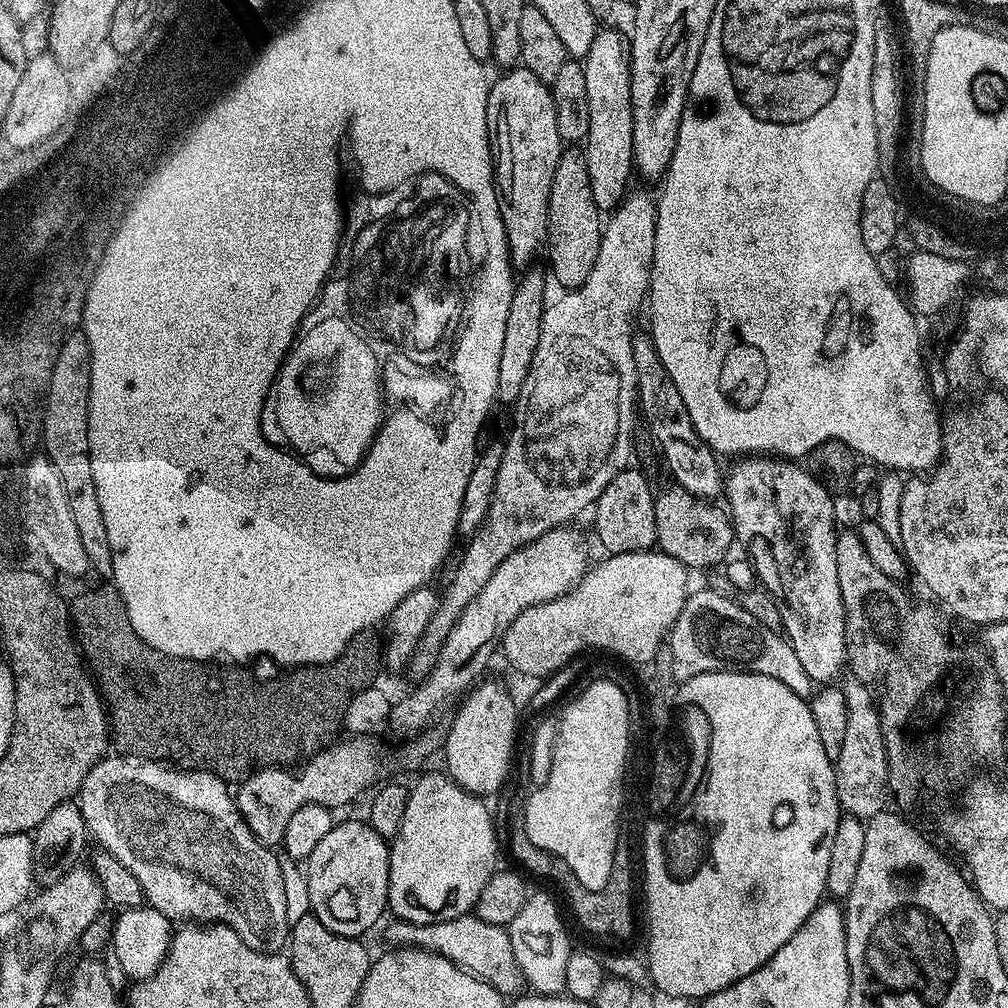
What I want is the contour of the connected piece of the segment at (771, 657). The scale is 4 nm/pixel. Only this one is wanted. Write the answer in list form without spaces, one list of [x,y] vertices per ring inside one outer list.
[[[693,591],[689,595],[666,637],[666,647],[672,655],[671,679],[676,682],[707,672],[749,672],[766,674],[805,698],[814,692],[814,682],[802,670],[791,640],[777,629],[762,626],[733,597],[731,600],[720,592]]]

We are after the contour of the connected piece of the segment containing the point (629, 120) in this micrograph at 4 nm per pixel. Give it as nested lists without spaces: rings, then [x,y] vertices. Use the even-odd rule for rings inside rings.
[[[601,27],[594,42],[590,42],[590,50],[582,58],[582,63],[586,74],[586,98],[590,98],[590,130],[586,141],[590,190],[594,190],[594,202],[601,213],[608,214],[623,202],[629,191],[628,179],[634,176],[632,66],[625,33],[623,36],[612,28]]]

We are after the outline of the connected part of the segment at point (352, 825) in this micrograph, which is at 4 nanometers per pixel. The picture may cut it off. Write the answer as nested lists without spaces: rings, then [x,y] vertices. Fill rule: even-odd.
[[[363,819],[348,820],[345,824],[340,824],[340,822],[333,823],[330,834],[326,834],[326,838],[322,838],[322,842],[318,842],[318,846],[314,846],[314,854],[310,854],[306,861],[306,875],[310,894],[309,906],[311,908],[311,915],[316,916],[318,922],[322,922],[322,926],[326,926],[326,930],[330,930],[339,936],[360,938],[363,937],[363,932],[370,931],[371,928],[379,922],[380,915],[385,915],[388,906],[388,883],[390,882],[390,858],[388,857],[389,847],[389,841],[385,839],[385,837],[379,836]]]

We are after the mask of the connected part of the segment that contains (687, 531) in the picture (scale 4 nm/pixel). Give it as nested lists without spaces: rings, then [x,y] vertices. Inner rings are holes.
[[[675,482],[669,485],[669,488],[664,488],[661,492],[659,489],[655,493],[654,522],[659,551],[670,558],[678,558],[678,562],[682,562],[689,570],[708,568],[716,563],[719,565],[734,545],[734,525],[731,519],[723,511],[720,513],[715,508],[715,503],[688,493]]]

